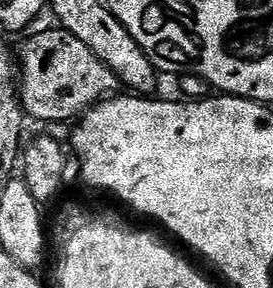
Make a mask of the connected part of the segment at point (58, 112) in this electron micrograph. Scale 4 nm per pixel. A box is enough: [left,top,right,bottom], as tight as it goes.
[20,29,120,123]

